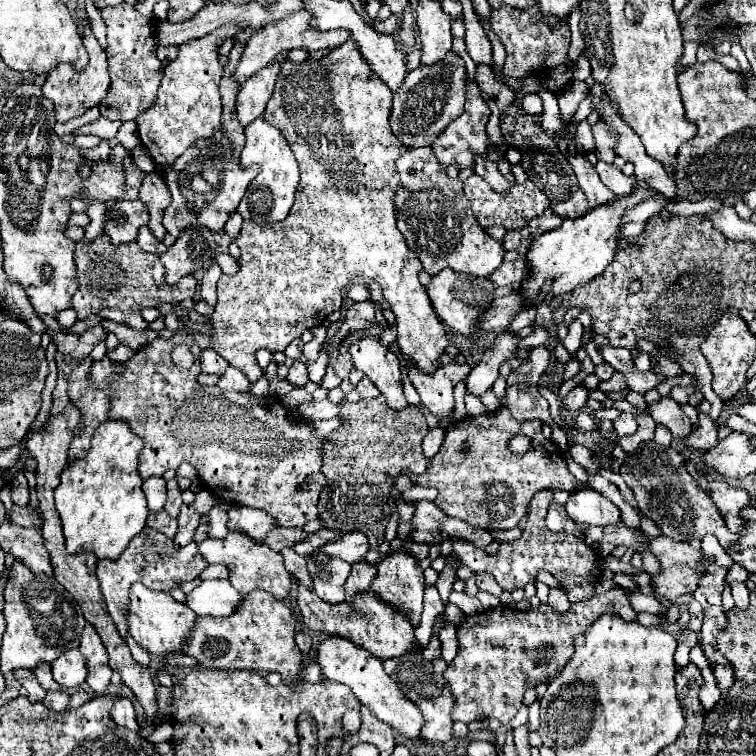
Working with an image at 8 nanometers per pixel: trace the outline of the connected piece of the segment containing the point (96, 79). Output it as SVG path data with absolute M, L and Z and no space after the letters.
M86 28L84 30L84 46L86 46L86 52L88 52L88 66L84 72L76 72L72 66L68 64L60 64L56 66L44 86L42 86L42 94L44 98L52 100L54 102L54 110L56 110L56 120L58 122L68 122L70 118L76 118L76 116L82 116L88 108L100 104L100 100L106 96L108 92L108 86L110 86L110 76L108 76L108 58L106 58L106 52L100 48L98 40L94 38L92 34L92 28Z

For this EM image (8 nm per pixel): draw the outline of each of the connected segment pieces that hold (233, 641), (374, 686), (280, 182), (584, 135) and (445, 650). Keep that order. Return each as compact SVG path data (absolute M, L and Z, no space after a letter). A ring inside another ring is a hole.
M252 590L240 604L240 608L226 618L198 618L192 640L186 644L184 654L194 656L200 666L214 670L256 670L256 672L278 672L282 682L296 684L302 670L302 652L294 642L296 620L290 608L272 598L264 590Z
M330 636L330 638L322 640L316 646L316 652L318 652L318 664L322 666L322 674L324 674L326 680L334 680L334 682L350 686L352 692L358 696L358 700L364 706L368 706L378 720L382 720L388 726L392 726L392 730L396 730L404 738L412 740L414 744L424 740L424 736L422 736L424 718L422 718L418 706L414 702L410 702L408 698L404 698L404 692L384 672L382 662L376 656L372 656L362 646L356 646L350 640L338 638L338 636Z
M256 118L248 128L244 128L244 134L246 134L246 146L242 150L240 162L244 168L258 164L260 172L248 186L238 206L238 214L244 220L254 220L260 226L282 222L288 216L288 210L294 202L294 192L298 184L298 162L294 158L294 152L290 150L290 144L282 136L282 132L276 126L268 124L264 118Z
M586 120L578 122L578 126L576 126L576 142L584 146L586 154L590 154L590 152L594 152L594 150L596 150L596 148L594 148L594 138L592 138L590 124L588 124Z
M446 622L446 626L440 630L438 634L438 640L440 640L440 646L442 646L442 658L450 664L456 656L456 650L458 650L458 638L456 638L456 626Z

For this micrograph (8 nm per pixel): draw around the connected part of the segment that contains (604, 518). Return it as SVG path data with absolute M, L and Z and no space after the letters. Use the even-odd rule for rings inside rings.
M582 488L576 494L570 494L566 502L566 512L574 522L588 526L608 526L620 522L620 510L592 488Z

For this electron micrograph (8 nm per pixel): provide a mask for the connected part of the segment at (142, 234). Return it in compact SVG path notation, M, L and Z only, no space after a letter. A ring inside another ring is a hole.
M142 226L142 228L140 228L136 242L138 242L138 244L140 244L140 248L142 248L142 250L146 250L146 252L162 254L162 252L166 250L166 246L164 246L162 242L156 242L156 238L152 236L152 232L150 232L150 228L148 228L148 226Z

